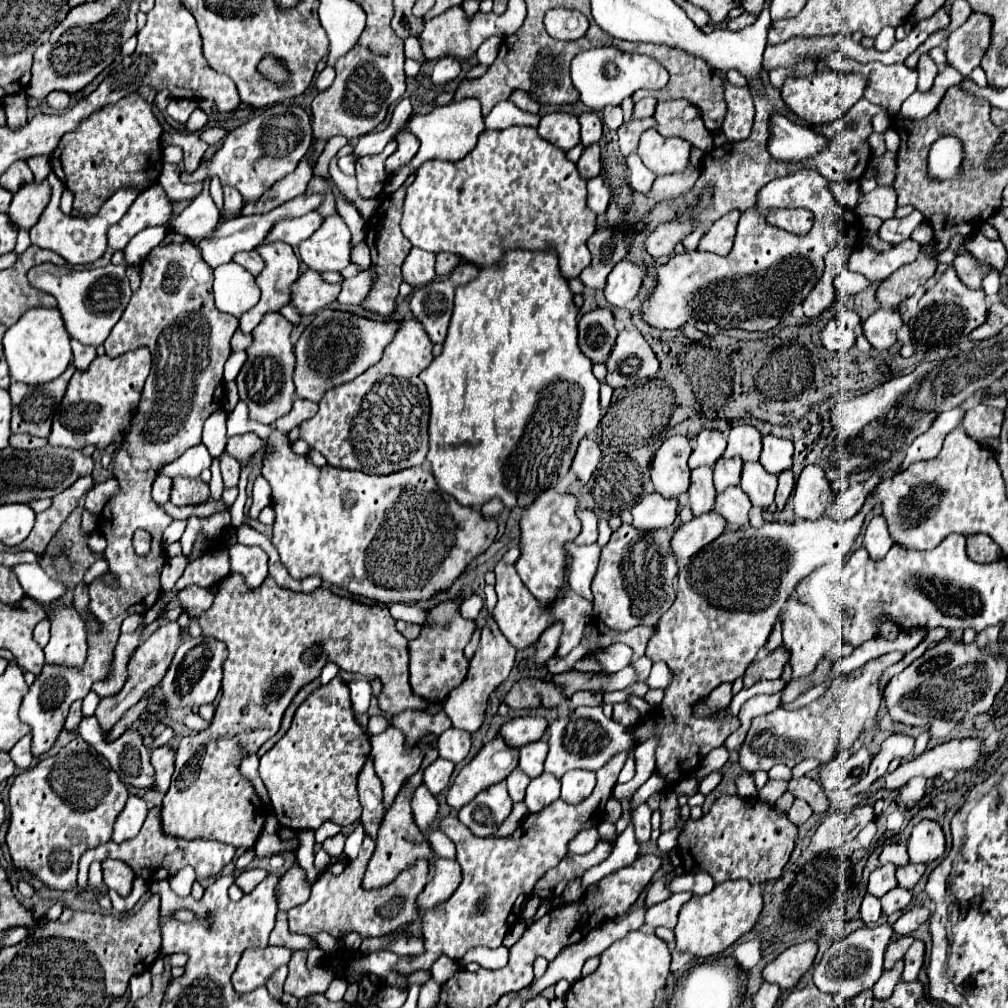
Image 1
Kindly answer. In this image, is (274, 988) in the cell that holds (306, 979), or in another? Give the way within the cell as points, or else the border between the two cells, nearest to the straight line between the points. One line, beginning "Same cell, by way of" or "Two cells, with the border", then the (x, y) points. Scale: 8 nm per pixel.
Two cells, with the border (285, 993), (283, 991), (283, 985), (285, 984), (289, 972), (288, 965)

